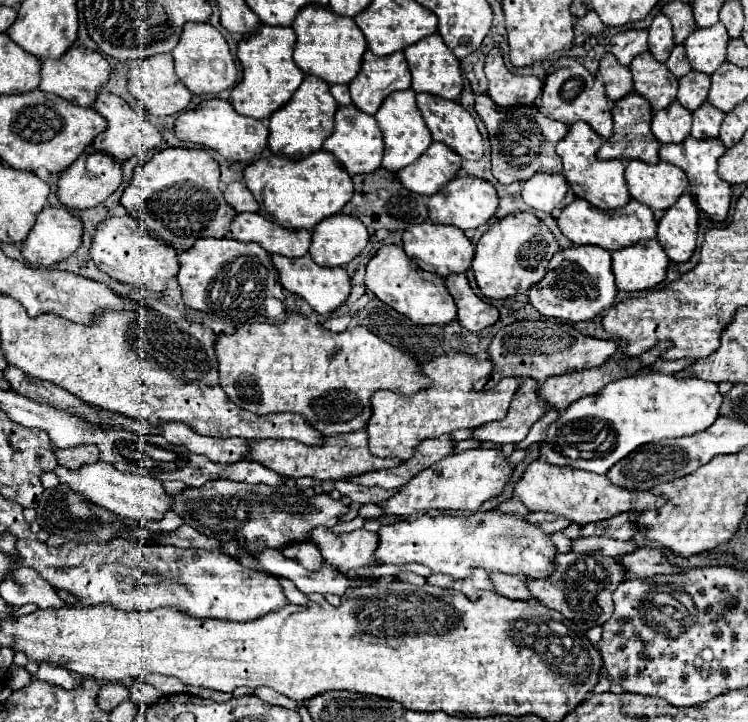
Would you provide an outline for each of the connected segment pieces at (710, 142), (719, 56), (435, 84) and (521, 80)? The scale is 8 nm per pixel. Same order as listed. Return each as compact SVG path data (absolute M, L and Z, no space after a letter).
M688 136L684 142L678 142L678 144L662 144L660 146L660 160L668 162L668 164L674 164L678 168L682 168L686 172L686 176L690 178L690 194L694 198L694 202L698 204L698 208L702 212L708 214L710 220L726 220L728 216L728 210L730 210L730 198L732 198L732 186L722 180L716 172L716 162L718 158L724 154L724 144L720 138L704 138L704 140L698 140L698 138L692 138Z
M722 22L708 28L696 28L684 42L686 56L694 70L712 74L726 60L726 44L730 36Z
M430 34L422 38L416 44L410 44L406 50L406 62L412 72L412 88L416 92L428 92L440 98L448 100L458 100L462 92L462 72L460 72L460 62L458 58L448 50L448 46L442 42L440 34Z
M492 48L486 56L486 78L488 78L488 96L498 106L516 106L516 104L534 104L536 96L542 92L542 82L536 76L512 74L498 48Z

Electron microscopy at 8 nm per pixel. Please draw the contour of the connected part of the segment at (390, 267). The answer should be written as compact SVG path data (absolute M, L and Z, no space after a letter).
M388 244L382 246L366 264L366 288L376 294L384 304L394 308L396 312L408 316L416 324L438 324L444 326L456 318L456 302L444 286L444 280L436 274L414 266L406 252L396 246Z

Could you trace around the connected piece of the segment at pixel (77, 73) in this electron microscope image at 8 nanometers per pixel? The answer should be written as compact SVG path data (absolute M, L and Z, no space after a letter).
M72 46L62 58L48 58L42 62L42 70L40 70L40 90L42 92L50 92L56 94L72 104L78 106L90 106L96 100L96 92L98 88L102 88L108 82L108 74L110 74L110 64L106 60L104 54L84 48L84 46Z

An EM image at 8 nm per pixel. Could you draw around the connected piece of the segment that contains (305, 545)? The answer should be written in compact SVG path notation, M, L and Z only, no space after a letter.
M294 542L294 546L284 546L282 554L286 558L302 562L302 566L306 566L306 570L318 570L318 568L322 568L322 562L324 562L318 548L312 542Z

